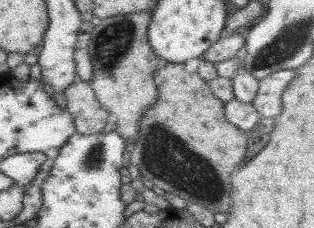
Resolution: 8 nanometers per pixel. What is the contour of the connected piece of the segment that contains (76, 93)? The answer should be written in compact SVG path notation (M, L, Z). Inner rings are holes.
M78 78L64 91L64 95L67 99L65 109L73 117L76 132L81 134L102 132L111 113L101 106L88 82Z

